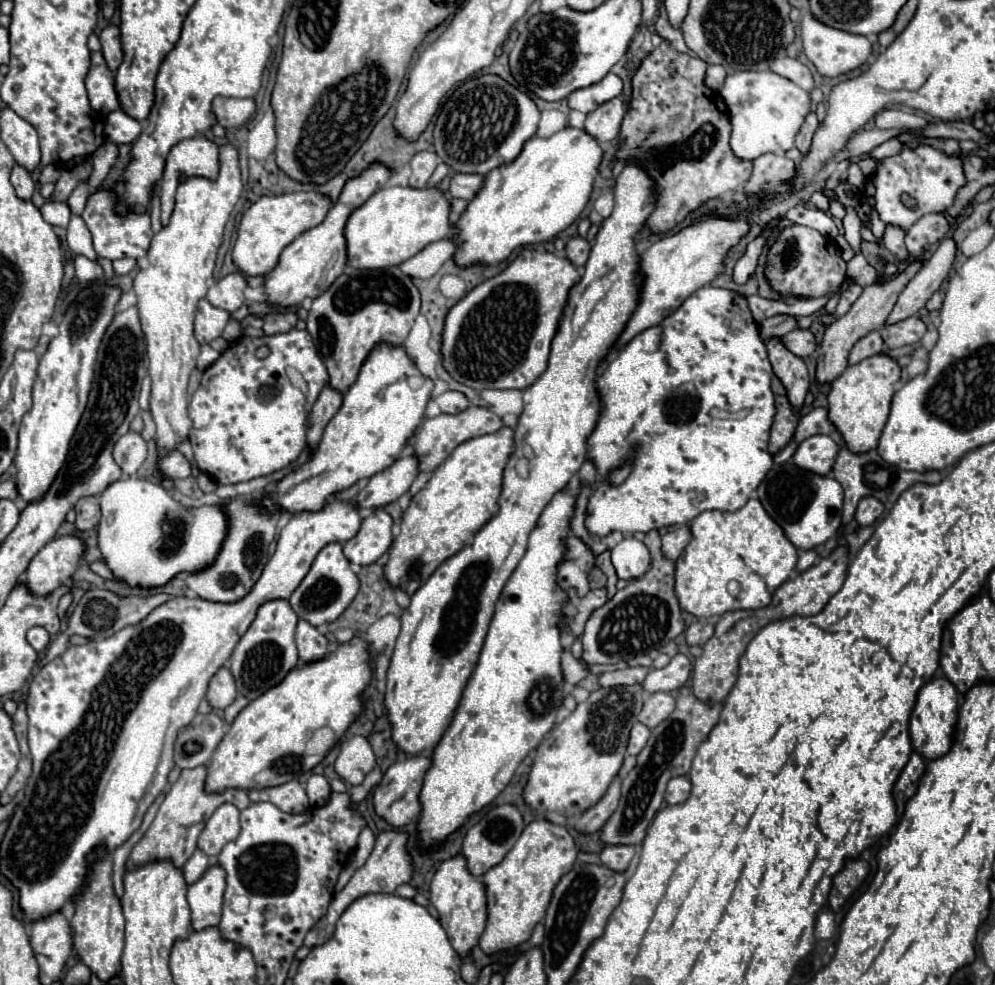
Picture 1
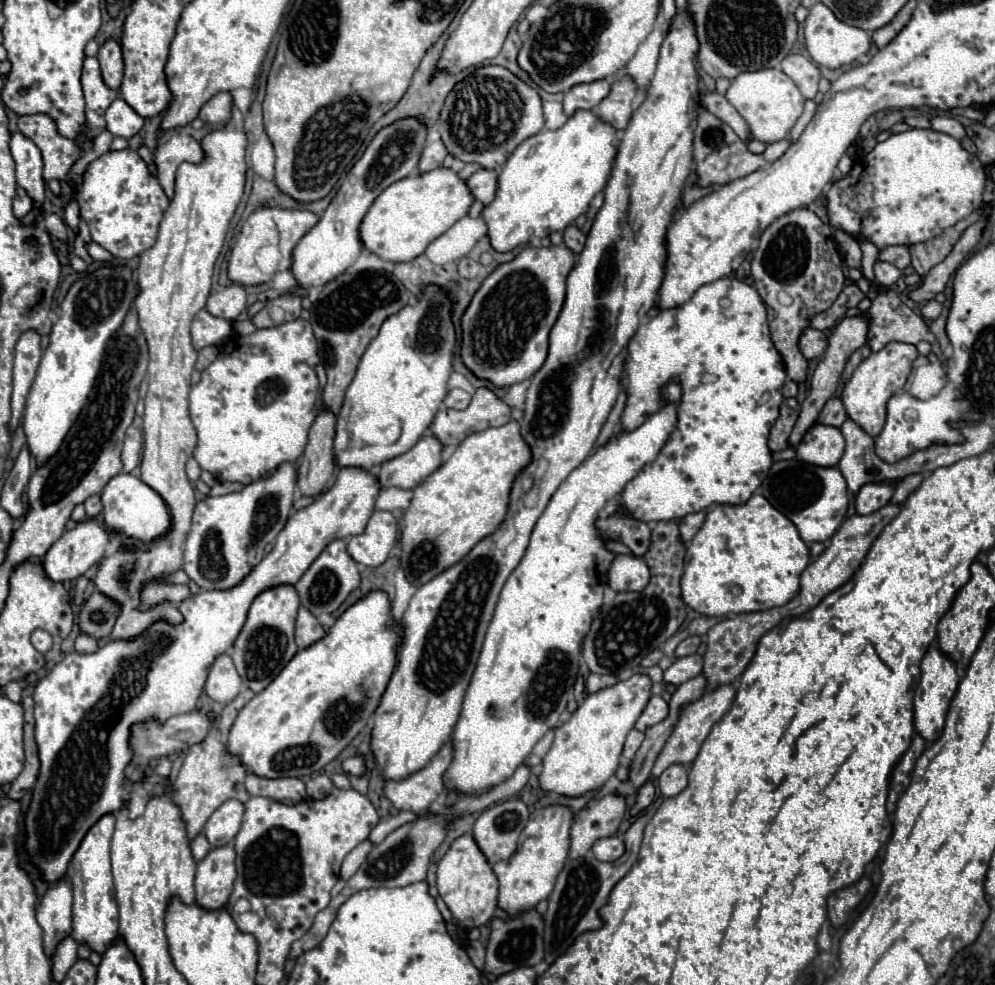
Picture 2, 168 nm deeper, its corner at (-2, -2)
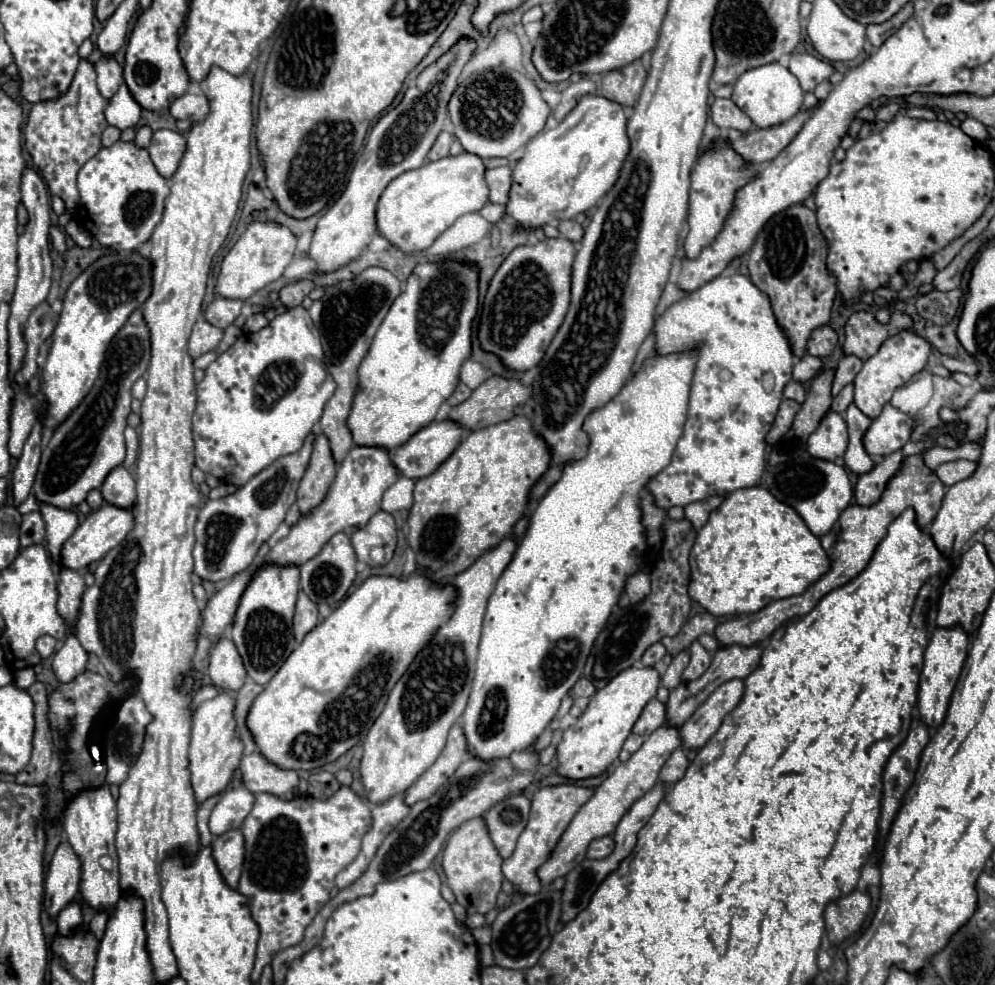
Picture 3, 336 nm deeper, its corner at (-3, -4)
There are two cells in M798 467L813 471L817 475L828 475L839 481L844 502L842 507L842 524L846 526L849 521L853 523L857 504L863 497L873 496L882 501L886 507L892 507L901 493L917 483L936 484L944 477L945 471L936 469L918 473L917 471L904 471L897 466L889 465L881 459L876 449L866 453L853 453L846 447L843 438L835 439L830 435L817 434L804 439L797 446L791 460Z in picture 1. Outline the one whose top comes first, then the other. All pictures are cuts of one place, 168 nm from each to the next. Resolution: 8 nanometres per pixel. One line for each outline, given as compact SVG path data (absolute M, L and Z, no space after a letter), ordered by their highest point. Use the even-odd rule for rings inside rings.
M825 434L812 435L797 446L792 462L817 475L828 475L837 460L840 445L835 437Z
M843 438L837 439L840 445L837 460L833 465L831 476L839 481L842 492L844 492L844 502L842 507L842 524L846 526L849 521L853 523L854 513L857 510L857 504L863 497L873 496L882 501L886 507L892 507L900 497L901 493L909 489L911 485L917 483L936 484L944 477L945 471L936 469L918 473L917 471L904 471L898 469L897 466L889 465L881 459L876 449L867 451L866 453L853 453L846 447Z

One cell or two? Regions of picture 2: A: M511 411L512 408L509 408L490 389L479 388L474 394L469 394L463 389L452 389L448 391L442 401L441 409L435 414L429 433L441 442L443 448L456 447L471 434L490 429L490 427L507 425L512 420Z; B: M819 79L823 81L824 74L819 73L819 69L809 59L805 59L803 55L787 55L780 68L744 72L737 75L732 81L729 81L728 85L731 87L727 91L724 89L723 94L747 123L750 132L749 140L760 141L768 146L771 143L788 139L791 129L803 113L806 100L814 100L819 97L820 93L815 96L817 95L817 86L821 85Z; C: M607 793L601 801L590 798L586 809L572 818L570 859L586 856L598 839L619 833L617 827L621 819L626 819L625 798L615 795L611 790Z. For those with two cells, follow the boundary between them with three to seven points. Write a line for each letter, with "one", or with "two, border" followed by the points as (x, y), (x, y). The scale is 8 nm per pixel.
A: two, border (472, 394), (470, 403), (465, 408), (453, 409), (442, 407)
B: two, border (779, 70), (782, 70), (793, 81), (806, 99)
C: one

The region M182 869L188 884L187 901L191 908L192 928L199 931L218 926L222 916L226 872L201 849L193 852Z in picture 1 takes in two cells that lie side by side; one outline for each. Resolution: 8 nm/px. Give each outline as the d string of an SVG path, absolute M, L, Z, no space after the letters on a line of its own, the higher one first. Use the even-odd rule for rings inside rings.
M197 849L193 852L190 859L183 865L183 875L185 876L185 882L188 885L192 885L195 881L201 878L201 875L205 873L209 865L212 865L214 860L209 858L208 855L202 853L201 849Z
M215 860L192 885L188 885L187 901L191 908L192 928L201 929L218 926L224 901L226 872Z

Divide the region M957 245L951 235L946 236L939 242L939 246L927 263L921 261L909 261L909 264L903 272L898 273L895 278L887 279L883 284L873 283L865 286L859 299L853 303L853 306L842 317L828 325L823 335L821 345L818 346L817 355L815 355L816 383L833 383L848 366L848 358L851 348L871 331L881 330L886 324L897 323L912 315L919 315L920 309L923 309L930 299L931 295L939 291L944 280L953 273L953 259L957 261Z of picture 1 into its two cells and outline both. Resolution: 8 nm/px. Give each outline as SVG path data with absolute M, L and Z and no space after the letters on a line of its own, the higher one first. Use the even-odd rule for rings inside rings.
M951 235L939 242L939 246L927 263L905 284L886 324L897 323L912 315L919 315L931 295L939 291L944 280L953 273L953 259L957 261L957 245Z
M909 261L909 264L903 272L898 273L895 278L887 279L883 284L873 283L873 285L865 286L859 299L853 303L853 306L842 317L838 317L836 321L828 325L823 335L821 345L818 346L817 355L815 355L816 383L833 383L848 366L848 358L851 348L871 331L881 330L886 325L891 311L897 302L901 290L905 288L905 284L916 274L922 267L921 261Z

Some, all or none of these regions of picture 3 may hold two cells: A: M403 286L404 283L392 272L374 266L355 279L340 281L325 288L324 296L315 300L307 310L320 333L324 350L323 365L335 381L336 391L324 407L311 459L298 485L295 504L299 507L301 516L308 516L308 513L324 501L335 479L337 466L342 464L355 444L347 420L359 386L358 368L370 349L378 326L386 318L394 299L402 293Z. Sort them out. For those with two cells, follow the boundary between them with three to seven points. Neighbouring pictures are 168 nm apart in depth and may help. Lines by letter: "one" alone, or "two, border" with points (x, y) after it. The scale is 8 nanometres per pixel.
A: two, border (318, 431), (327, 438), (331, 456), (336, 466)

